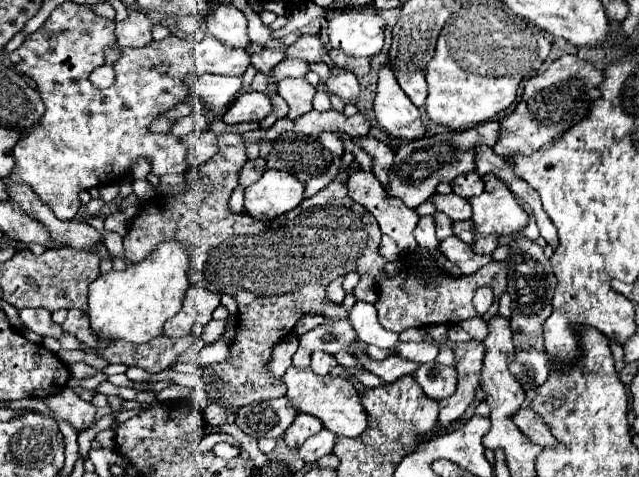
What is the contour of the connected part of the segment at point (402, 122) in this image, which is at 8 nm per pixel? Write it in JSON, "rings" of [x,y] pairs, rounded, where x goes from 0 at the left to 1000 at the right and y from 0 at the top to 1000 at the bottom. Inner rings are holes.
{"rings":[[[596,140],[593,149],[584,229],[590,241],[590,262],[621,291],[646,296],[668,283],[659,233],[621,178],[621,166],[615,161],[615,149],[609,140]]]}

